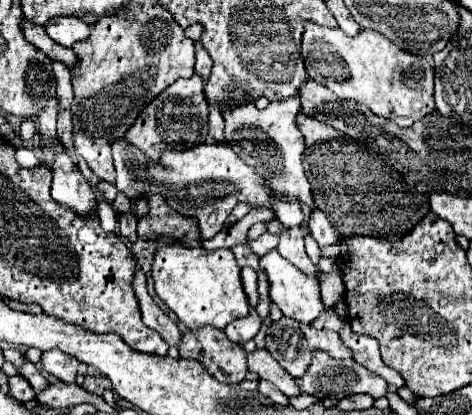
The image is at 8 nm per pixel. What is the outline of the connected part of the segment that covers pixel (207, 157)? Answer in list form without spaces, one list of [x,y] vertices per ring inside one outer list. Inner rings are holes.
[[[128,144],[126,160],[114,160],[114,166],[118,174],[116,188],[120,192],[124,192],[130,200],[154,192],[166,194],[166,200],[172,208],[176,208],[180,214],[198,218],[202,240],[218,234],[230,212],[242,202],[252,210],[268,208],[274,212],[274,206],[270,202],[272,188],[228,144],[202,144],[182,152],[166,150],[160,164],[148,162],[138,148],[132,148]]]

